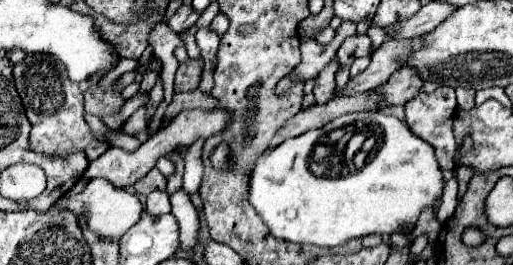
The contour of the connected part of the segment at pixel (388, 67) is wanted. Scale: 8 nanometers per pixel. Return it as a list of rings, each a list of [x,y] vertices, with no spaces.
[[[420,36],[414,40],[386,40],[372,54],[370,66],[362,74],[350,78],[346,88],[342,92],[336,92],[336,96],[352,96],[358,92],[374,90],[378,84],[384,84],[390,78],[390,72],[396,72],[398,68],[402,68],[398,58],[402,58],[402,56],[406,56],[406,52],[412,52],[414,48],[418,48],[418,44],[420,44]]]

